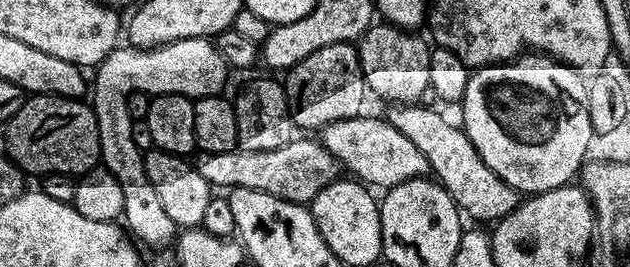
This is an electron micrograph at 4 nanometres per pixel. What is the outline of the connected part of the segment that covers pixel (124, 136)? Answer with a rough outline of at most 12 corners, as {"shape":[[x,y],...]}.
{"shape":[[206,39],[116,46],[93,75],[99,157],[121,185],[136,240],[175,222],[133,153],[127,99],[204,99],[227,83]]}

